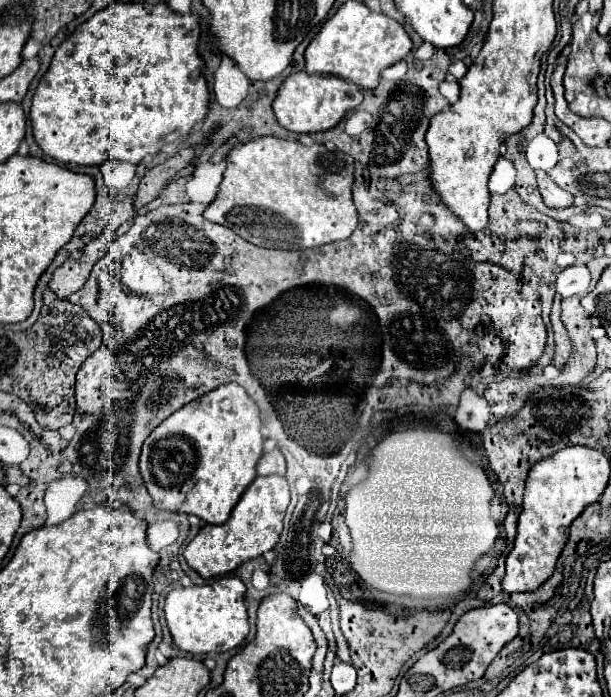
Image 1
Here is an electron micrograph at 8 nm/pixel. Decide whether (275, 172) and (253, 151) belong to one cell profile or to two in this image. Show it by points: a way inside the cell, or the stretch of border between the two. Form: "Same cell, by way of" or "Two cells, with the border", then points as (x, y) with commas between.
Same cell, by way of (267, 160)

